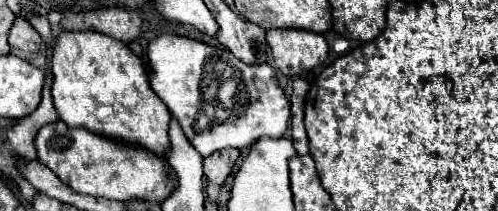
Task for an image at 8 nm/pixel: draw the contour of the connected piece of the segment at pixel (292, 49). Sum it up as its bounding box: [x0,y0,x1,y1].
[267,30,329,76]

